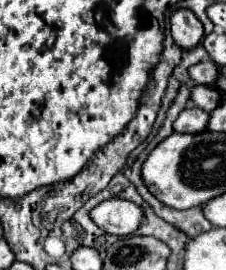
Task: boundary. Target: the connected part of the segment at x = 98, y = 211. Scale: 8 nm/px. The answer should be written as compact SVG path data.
M110 198L110 200L100 202L90 212L90 218L106 234L130 236L140 228L140 224L144 220L144 210L142 210L142 206L128 202L124 198Z

